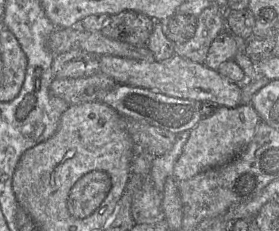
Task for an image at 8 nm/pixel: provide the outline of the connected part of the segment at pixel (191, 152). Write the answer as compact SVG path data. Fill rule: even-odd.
M241 104L234 108L219 106L214 114L202 118L190 131L182 153L175 163L173 177L177 181L184 181L200 172L228 163L252 141L260 120L251 104Z

